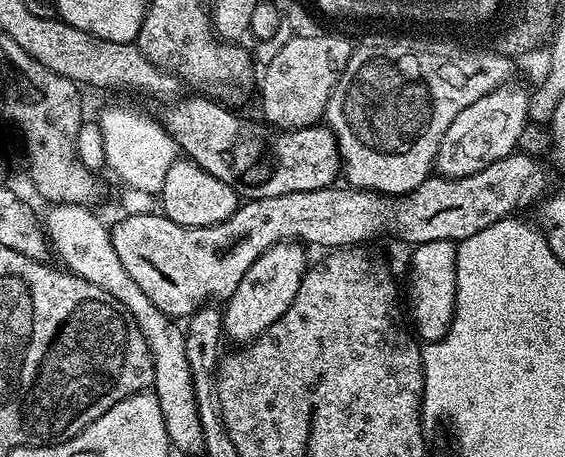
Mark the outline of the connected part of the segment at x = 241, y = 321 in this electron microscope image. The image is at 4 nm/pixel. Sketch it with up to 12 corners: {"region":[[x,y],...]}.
{"region":[[271,245],[224,300],[224,334],[252,343],[299,293],[306,248]]}

